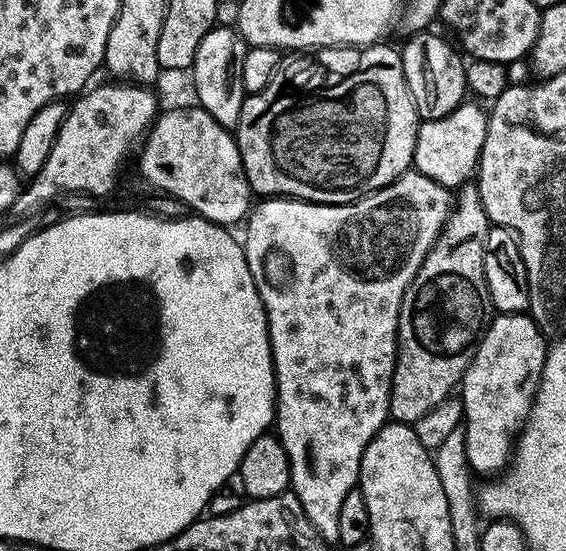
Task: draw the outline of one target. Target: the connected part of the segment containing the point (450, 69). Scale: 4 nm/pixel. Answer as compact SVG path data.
M431 31L416 33L408 41L411 42L401 49L403 74L420 118L423 121L440 121L442 117L454 114L465 94L464 66L455 62L450 47L441 38L434 37Z

